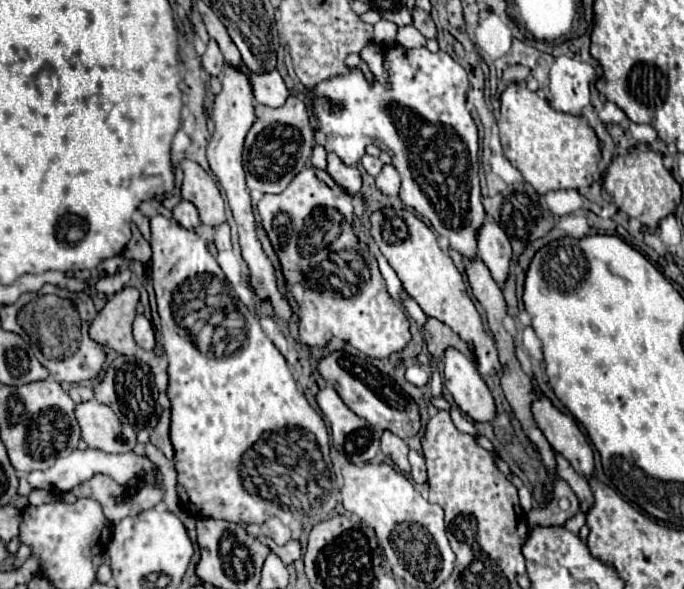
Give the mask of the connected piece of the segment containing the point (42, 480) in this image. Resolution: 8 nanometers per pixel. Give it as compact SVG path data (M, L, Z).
M87 447L85 451L77 449L77 451L73 451L71 455L61 457L59 461L55 461L53 467L49 467L49 469L45 469L45 471L29 473L27 481L29 481L29 485L31 485L33 489L45 489L45 491L49 491L49 493L59 493L59 491L65 493L65 491L77 487L79 483L91 479L91 477L97 475L97 473L103 473L103 475L113 477L119 485L127 485L127 483L129 483L133 477L137 477L141 471L149 471L149 469L157 469L157 467L155 467L147 457L141 457L141 455L133 453L133 451L123 453L123 455L111 455L111 453L105 453L105 451Z

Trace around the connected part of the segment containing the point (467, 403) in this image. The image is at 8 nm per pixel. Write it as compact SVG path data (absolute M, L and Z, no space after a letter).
M447 349L443 357L445 387L453 395L457 407L477 423L491 423L497 417L495 401L481 379L475 361L455 349Z

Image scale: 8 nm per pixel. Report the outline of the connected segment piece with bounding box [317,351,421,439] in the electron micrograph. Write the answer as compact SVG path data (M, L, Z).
M333 351L319 359L317 371L327 383L333 385L339 397L343 397L343 401L347 401L347 405L351 405L351 409L355 409L355 413L359 413L359 417L363 417L369 425L391 431L403 439L409 439L421 429L419 409L417 405L413 405L413 399L397 383L391 385L389 375L381 373L379 369L375 371L375 365L371 361L347 351Z

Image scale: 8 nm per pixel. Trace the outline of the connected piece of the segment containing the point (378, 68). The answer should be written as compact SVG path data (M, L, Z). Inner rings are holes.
M375 43L367 45L363 51L361 51L361 59L369 65L371 73L375 75L375 79L385 87L389 89L389 75L387 75L387 69L385 69L385 63L383 63L383 49Z

